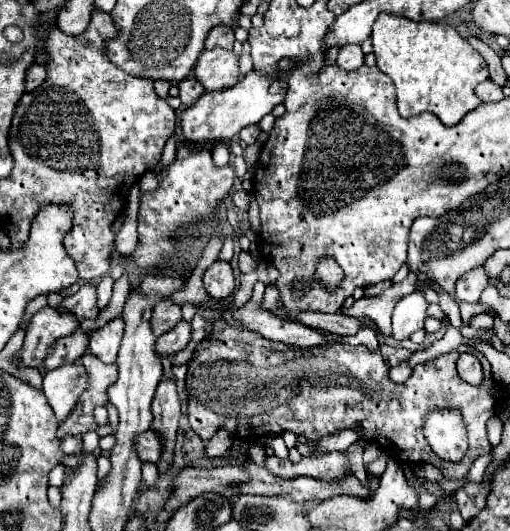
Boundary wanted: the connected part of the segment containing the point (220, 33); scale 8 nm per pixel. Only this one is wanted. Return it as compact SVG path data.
M217 26L217 28L213 28L209 32L209 36L205 40L205 48L213 50L215 46L221 46L225 50L233 50L233 42L235 42L233 28L229 28L229 26Z

